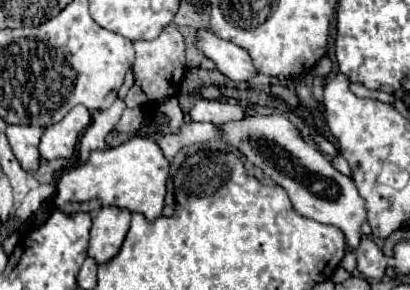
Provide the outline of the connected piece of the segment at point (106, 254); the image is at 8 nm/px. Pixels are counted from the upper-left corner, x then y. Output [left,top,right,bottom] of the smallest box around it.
[88,205,132,265]

